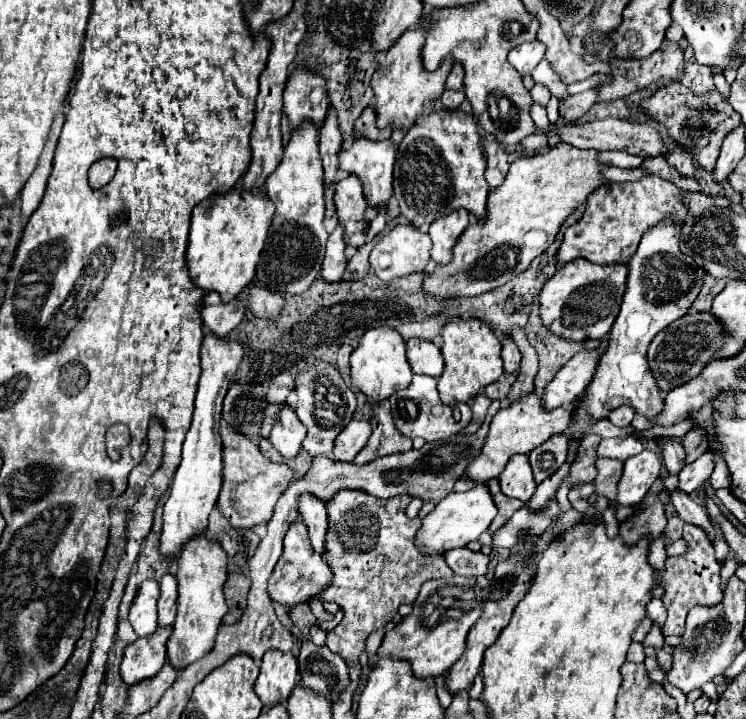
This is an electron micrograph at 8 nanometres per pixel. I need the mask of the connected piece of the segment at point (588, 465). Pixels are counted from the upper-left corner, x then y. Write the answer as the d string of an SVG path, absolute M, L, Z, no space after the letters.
M587 434L583 440L581 440L581 446L579 446L579 452L577 452L577 458L571 466L571 472L569 472L569 480L571 484L583 484L583 482L591 482L595 480L595 462L597 462L597 446L601 442L601 436L597 434Z

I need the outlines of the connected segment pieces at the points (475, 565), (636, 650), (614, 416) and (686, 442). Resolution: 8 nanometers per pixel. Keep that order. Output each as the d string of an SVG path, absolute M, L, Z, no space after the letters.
M455 548L445 554L447 566L461 576L483 576L487 574L489 556L483 552L471 552L469 548Z
M633 642L627 650L627 662L635 662L635 664L643 664L645 660L645 654L643 654L643 644L639 642Z
M619 406L615 410L611 410L611 414L607 416L615 426L629 426L631 420L635 416L635 410L631 410L631 406Z
M699 426L699 428L693 428L689 430L685 436L683 436L683 446L687 450L687 464L693 462L695 458L699 458L703 452L707 452L707 446L711 444L711 438L709 438L709 432Z

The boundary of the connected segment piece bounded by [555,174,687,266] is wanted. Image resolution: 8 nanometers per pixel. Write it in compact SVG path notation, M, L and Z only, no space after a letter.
M653 174L643 176L641 180L635 182L599 186L587 198L587 208L581 220L567 228L555 260L559 264L567 264L575 258L587 258L593 264L601 266L627 262L627 258L635 254L641 234L649 226L657 224L667 214L675 214L677 220L683 220L687 216L687 208L681 198L683 190L679 190L673 182L667 182Z

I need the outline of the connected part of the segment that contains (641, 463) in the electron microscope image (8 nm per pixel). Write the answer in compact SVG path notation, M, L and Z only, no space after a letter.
M643 450L641 454L625 460L617 502L621 506L637 504L649 492L651 484L661 476L661 468L663 458L659 450Z

